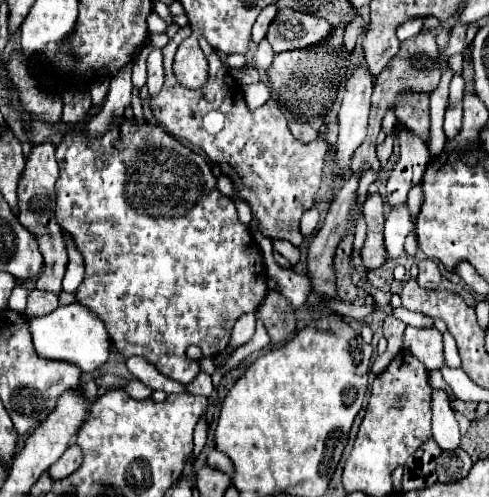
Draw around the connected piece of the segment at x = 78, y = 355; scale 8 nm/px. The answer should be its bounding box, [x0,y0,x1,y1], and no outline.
[26,305,110,371]

